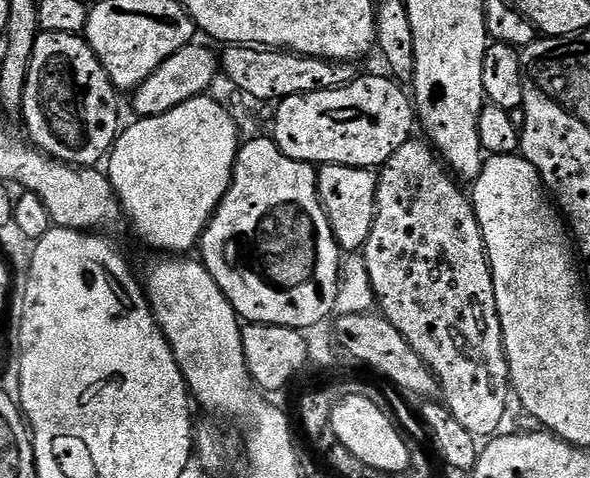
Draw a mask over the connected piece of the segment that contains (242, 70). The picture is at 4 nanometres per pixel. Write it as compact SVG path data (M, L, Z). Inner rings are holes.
M231 45L223 53L223 73L230 77L232 88L254 97L257 101L276 103L291 95L307 95L315 91L331 91L349 85L355 79L354 66L339 61L325 61L322 57L301 57L280 49L266 49L256 45Z

